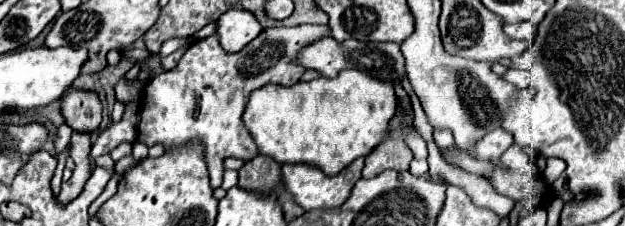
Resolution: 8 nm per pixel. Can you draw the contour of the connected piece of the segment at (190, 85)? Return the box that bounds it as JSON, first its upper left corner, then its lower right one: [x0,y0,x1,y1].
[138,24,330,188]

